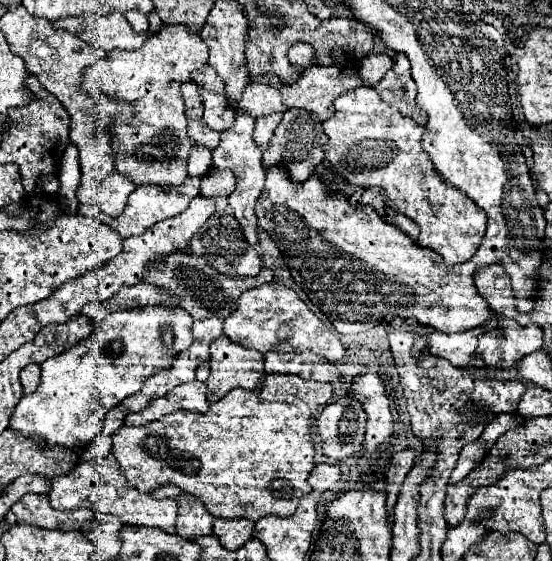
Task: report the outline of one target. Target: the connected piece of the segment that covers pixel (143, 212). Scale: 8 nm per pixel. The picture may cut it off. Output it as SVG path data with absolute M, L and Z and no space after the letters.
M188 177L182 185L172 187L172 189L160 189L160 187L156 187L156 185L140 185L140 187L136 187L134 193L130 195L124 213L118 215L118 217L106 217L98 207L88 207L88 205L78 205L78 213L80 213L80 215L90 215L90 217L100 219L102 223L110 225L114 231L118 231L118 233L126 239L126 237L144 233L148 227L152 227L152 225L158 223L158 221L164 221L164 219L168 219L168 217L174 217L174 215L182 213L182 211L188 207L190 199L198 195L198 191L200 191L200 177Z

